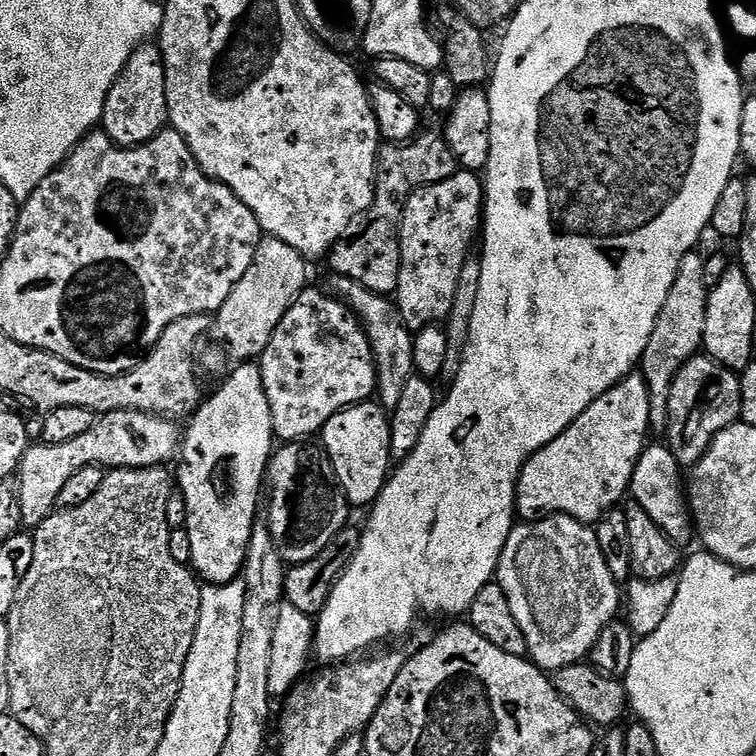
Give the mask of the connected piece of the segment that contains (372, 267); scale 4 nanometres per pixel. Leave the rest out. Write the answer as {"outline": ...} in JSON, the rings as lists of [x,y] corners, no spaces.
{"outline":[[[421,131],[413,140],[406,144],[385,143],[381,147],[376,159],[376,193],[372,199],[372,205],[364,211],[364,215],[348,229],[342,239],[333,244],[331,252],[326,257],[326,264],[337,276],[345,276],[362,286],[366,290],[377,292],[379,296],[391,297],[398,286],[398,274],[400,273],[400,223],[406,210],[406,202],[420,188],[426,188],[430,184],[446,182],[458,170],[456,155],[452,147],[444,139],[439,131]]]}

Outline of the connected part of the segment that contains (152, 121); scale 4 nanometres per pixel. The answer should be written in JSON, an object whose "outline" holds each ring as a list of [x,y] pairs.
{"outline":[[[145,42],[136,47],[134,54],[130,54],[130,62],[122,66],[122,74],[118,74],[114,86],[110,86],[102,130],[121,148],[137,148],[163,132],[168,123],[164,56],[160,53],[159,43]]]}

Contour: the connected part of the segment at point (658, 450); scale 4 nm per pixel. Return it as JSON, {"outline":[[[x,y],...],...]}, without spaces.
{"outline":[[[649,445],[636,463],[630,489],[635,503],[640,504],[655,524],[680,548],[686,547],[694,538],[691,509],[682,475],[681,466],[667,445]]]}

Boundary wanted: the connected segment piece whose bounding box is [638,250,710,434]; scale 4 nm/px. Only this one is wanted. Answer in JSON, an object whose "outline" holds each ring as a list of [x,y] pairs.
{"outline":[[[693,250],[682,258],[682,266],[678,266],[678,274],[674,278],[674,286],[670,286],[670,294],[666,294],[666,306],[662,306],[662,314],[658,314],[658,322],[654,322],[654,334],[650,334],[650,342],[646,342],[646,350],[642,354],[638,365],[644,377],[646,386],[650,390],[650,428],[653,433],[667,433],[668,403],[670,402],[670,388],[678,372],[690,362],[692,356],[697,355],[704,347],[704,331],[706,330],[706,306],[710,288],[706,284],[705,257],[699,256],[699,251]]]}

